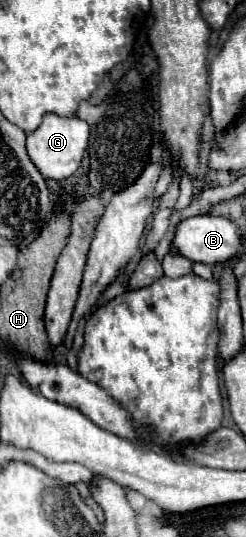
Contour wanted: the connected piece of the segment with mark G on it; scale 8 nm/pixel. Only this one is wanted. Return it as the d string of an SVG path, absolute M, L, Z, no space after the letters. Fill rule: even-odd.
M47 113L43 117L43 123L39 125L39 129L35 129L33 133L27 135L27 151L29 151L31 161L37 165L37 169L41 171L41 175L45 179L63 181L81 167L81 159L87 149L87 141L89 141L89 125L83 119L59 117L55 113Z

